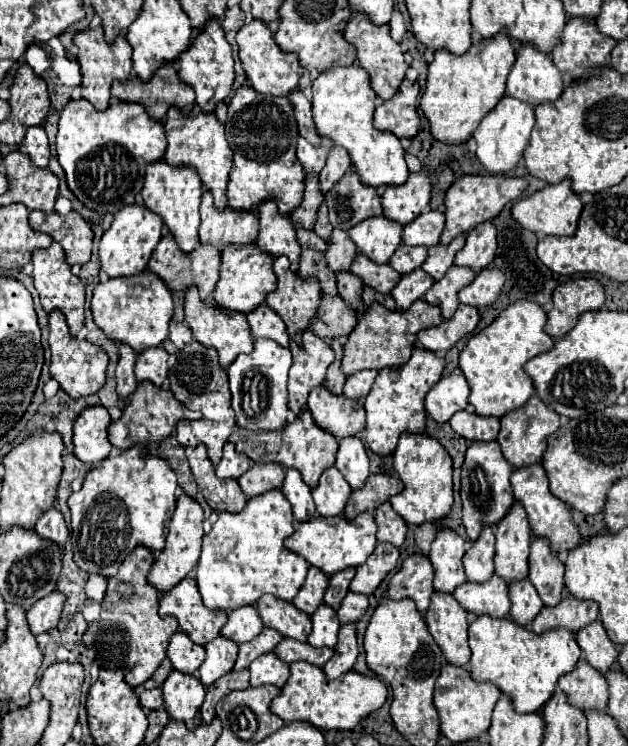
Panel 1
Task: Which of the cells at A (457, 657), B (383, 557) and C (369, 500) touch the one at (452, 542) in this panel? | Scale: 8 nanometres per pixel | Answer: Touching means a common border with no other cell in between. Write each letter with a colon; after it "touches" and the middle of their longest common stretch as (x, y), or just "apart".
A: touches (443, 592)
B: apart
C: apart

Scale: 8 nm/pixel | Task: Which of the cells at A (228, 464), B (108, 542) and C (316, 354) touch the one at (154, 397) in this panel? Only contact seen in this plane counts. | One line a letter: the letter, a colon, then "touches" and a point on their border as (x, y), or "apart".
A: apart
B: touches (136, 445)
C: apart

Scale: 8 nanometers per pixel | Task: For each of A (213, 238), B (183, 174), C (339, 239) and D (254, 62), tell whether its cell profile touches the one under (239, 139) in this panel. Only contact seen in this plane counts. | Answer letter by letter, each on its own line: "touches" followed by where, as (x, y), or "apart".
A: touches (240, 209)
B: apart
C: apart
D: touches (264, 93)

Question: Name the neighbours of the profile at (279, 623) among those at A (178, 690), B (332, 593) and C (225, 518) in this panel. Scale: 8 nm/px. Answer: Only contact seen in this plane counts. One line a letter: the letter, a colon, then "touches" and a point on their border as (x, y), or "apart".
A: apart
B: apart
C: touches (274, 596)

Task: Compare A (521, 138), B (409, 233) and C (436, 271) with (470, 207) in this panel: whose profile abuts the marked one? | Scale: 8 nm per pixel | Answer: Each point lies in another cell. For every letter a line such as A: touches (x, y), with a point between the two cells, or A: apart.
A: touches (497, 173)
B: touches (443, 226)
C: touches (451, 240)

